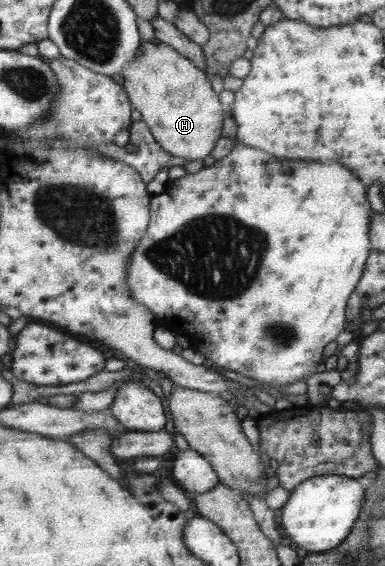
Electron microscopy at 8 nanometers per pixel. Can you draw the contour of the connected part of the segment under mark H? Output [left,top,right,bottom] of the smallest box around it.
[121,37,225,161]

